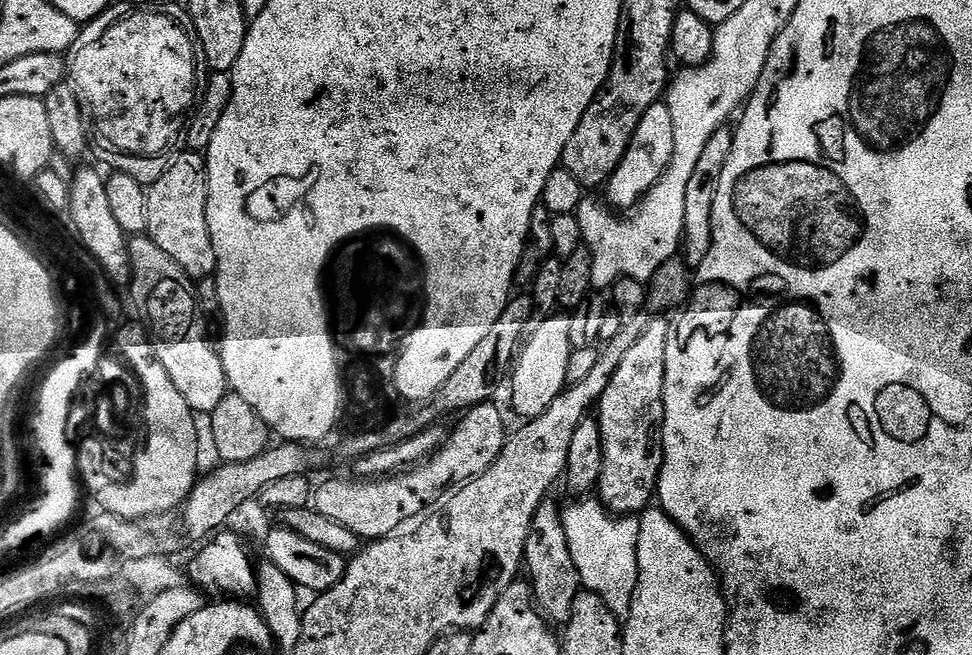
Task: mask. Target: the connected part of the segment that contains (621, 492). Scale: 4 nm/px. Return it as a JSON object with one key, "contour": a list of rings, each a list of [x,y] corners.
{"contour":[[[660,314],[651,318],[653,320],[648,325],[640,328],[640,336],[622,358],[618,370],[614,370],[610,386],[606,386],[598,405],[598,419],[602,430],[602,474],[598,485],[598,499],[609,512],[617,516],[636,516],[653,503],[660,467],[664,461],[664,387],[666,342],[670,324]]]}

